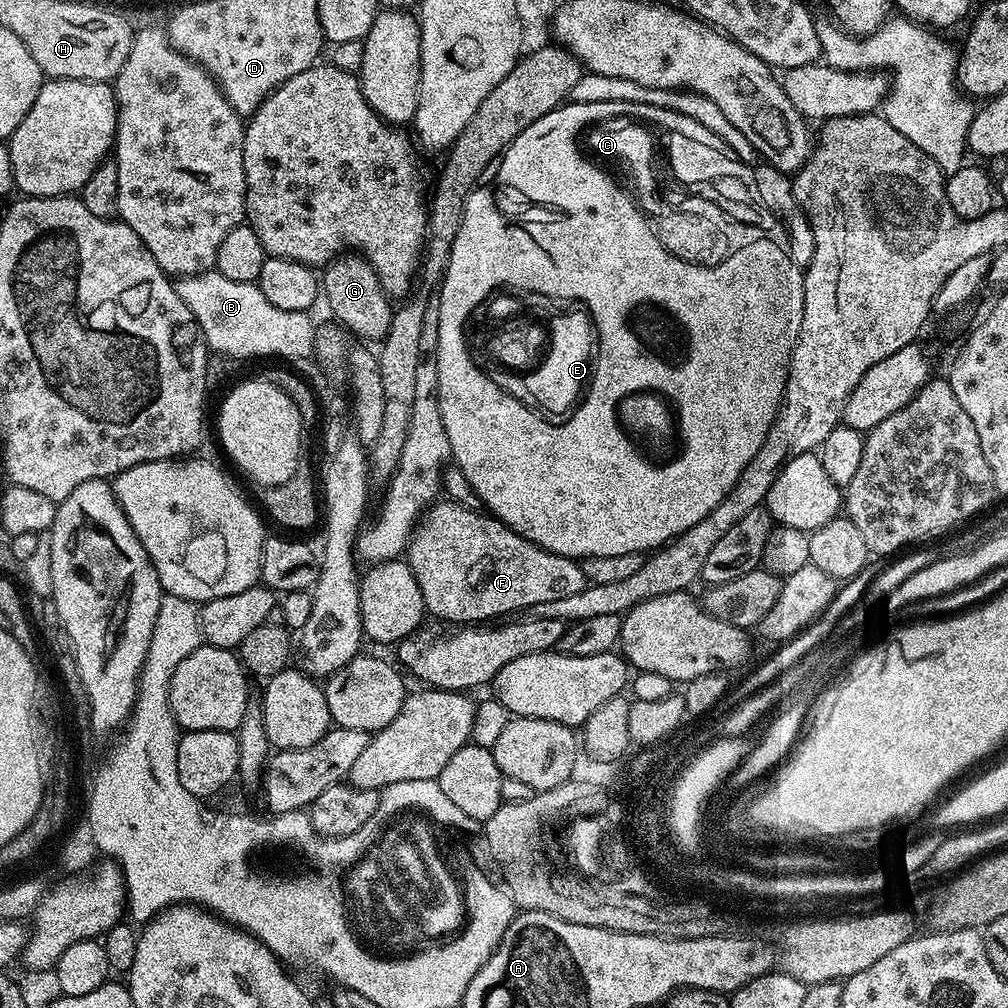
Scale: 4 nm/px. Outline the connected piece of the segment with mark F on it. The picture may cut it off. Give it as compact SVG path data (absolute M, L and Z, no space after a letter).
M447 498L433 504L417 523L412 537L408 540L406 559L422 590L427 615L449 620L452 626L476 626L481 622L507 617L509 614L520 614L523 613L520 612L523 608L524 611L531 610L542 602L555 602L557 598L578 594L578 590L586 587L577 561L569 556L554 554L522 538L491 514L475 512Z

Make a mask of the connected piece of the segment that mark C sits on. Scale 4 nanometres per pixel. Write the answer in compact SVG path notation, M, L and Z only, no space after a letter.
M619 113L611 117L600 117L583 127L578 150L585 162L597 171L613 177L616 186L630 190L634 186L632 178L624 172L648 174L652 172L652 182L658 190L667 189L670 178L670 149L664 144L667 127L651 124L636 114Z

